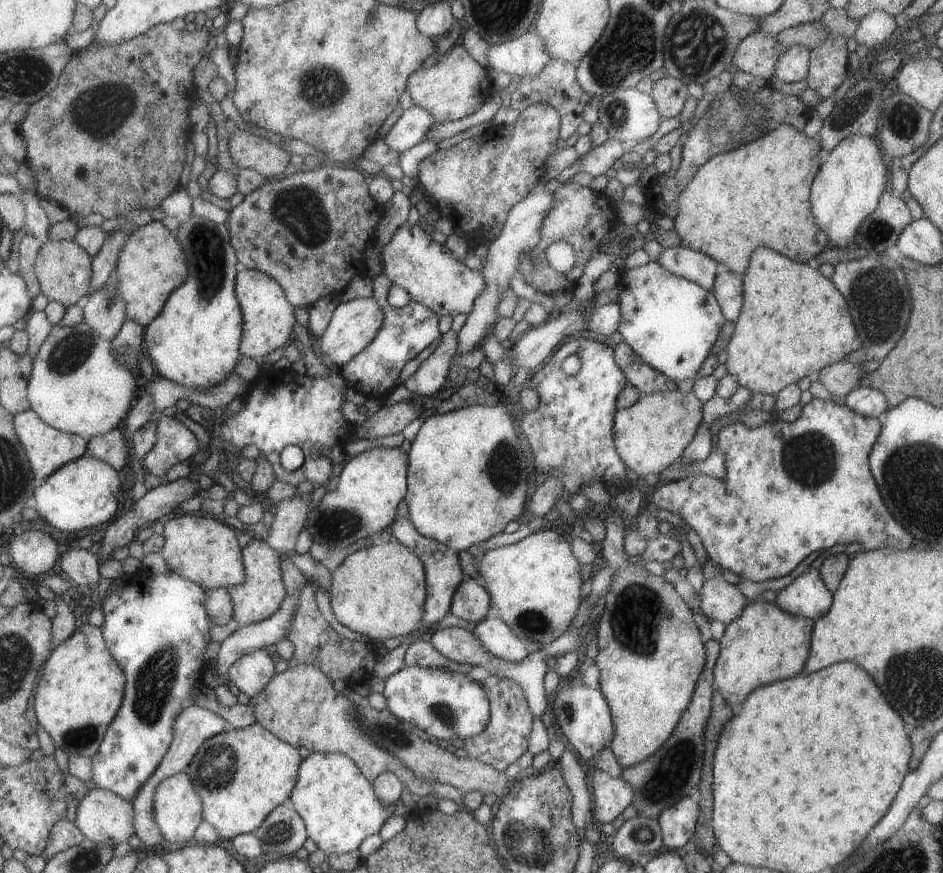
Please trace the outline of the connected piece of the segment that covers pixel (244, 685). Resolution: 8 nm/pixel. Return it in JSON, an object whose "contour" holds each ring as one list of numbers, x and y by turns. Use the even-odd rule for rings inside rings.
{"contour":[[265,649,242,655,226,670,228,680,249,699,257,696,273,675,273,662]]}

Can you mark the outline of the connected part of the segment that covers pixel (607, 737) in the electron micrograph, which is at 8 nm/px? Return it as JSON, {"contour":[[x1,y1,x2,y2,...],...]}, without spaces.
{"contour":[[574,681,573,686,559,686,549,699,549,710,552,719,559,725,561,732,567,738,568,745,575,749,581,760,597,757,605,748,610,747,614,736,614,727,607,702,598,689,590,688]]}

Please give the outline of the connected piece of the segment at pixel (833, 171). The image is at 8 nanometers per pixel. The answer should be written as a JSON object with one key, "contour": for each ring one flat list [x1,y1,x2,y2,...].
{"contour":[[856,133,844,137,819,165,810,184,810,209,814,221,827,235,828,244,832,242,835,247,855,244,858,226,878,205,887,182,885,161,875,138]]}

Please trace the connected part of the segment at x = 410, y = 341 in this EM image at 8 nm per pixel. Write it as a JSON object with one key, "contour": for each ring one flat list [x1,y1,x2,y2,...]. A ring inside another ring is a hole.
{"contour":[[383,273,374,275,371,280,372,297,381,307,383,324,373,340,363,347,361,352,352,356,351,360,339,368,339,373,345,380,346,386,366,397,369,402,377,401,390,394,394,390,394,384,401,383,399,381,401,368,440,336,437,327,439,316,435,312,424,307,423,304,411,300,400,308,390,306,387,303,387,291,392,282]]}

